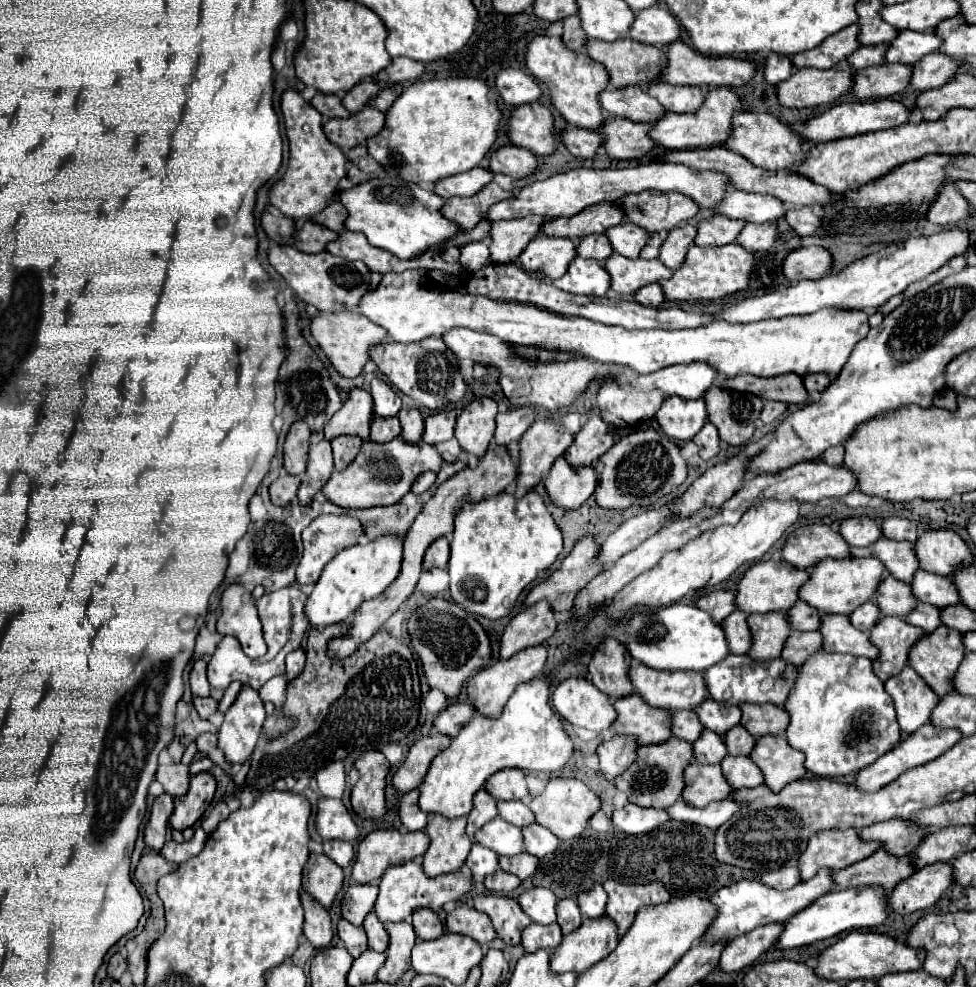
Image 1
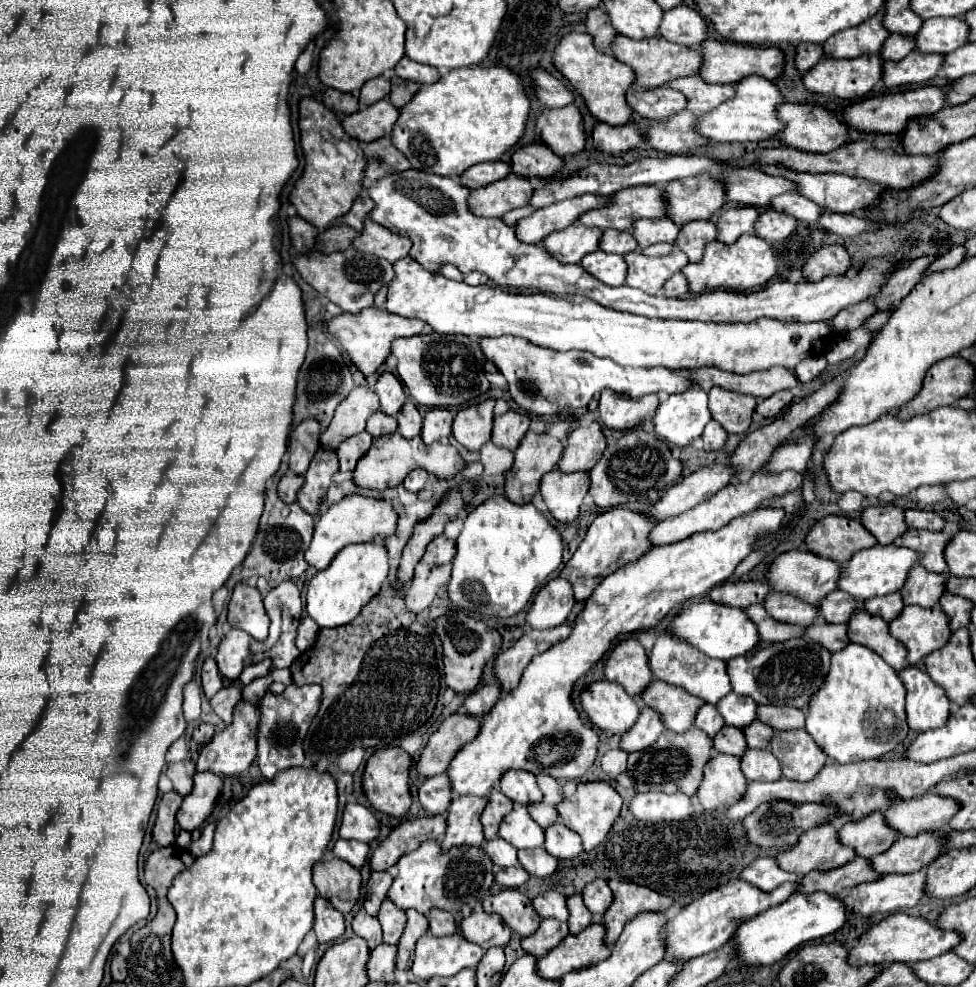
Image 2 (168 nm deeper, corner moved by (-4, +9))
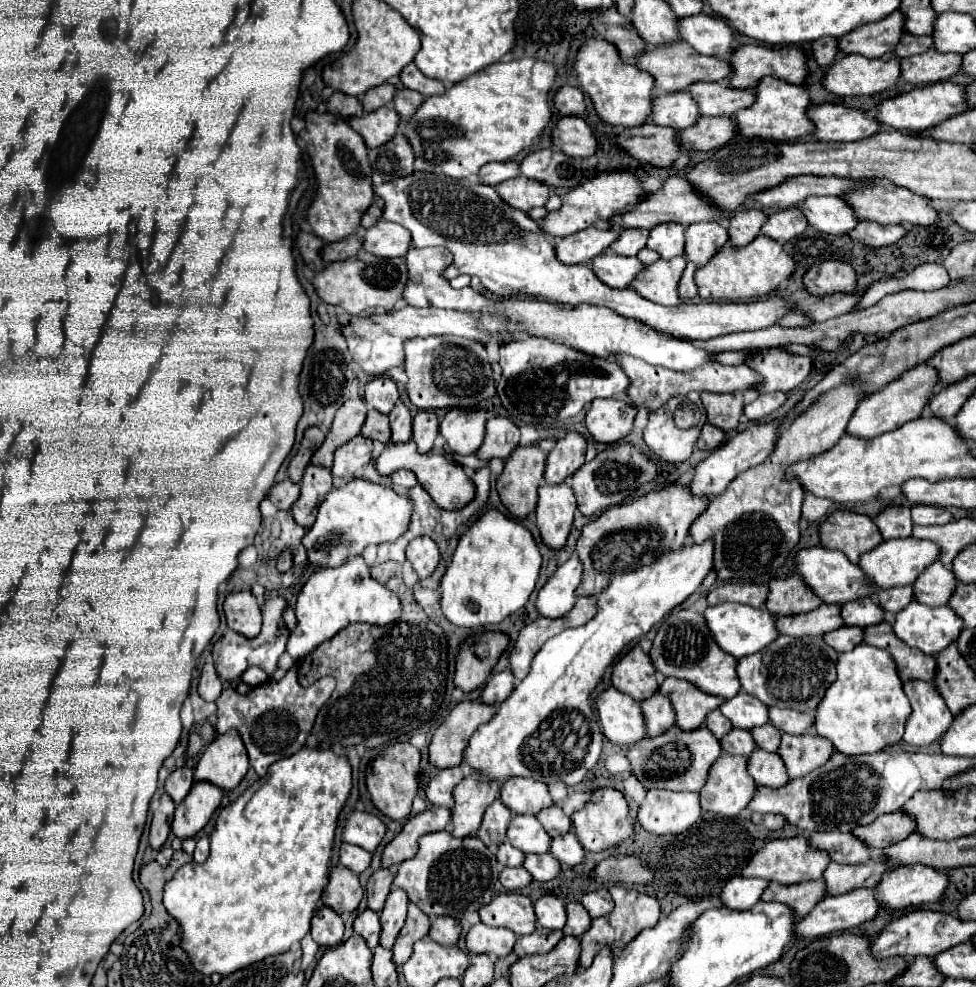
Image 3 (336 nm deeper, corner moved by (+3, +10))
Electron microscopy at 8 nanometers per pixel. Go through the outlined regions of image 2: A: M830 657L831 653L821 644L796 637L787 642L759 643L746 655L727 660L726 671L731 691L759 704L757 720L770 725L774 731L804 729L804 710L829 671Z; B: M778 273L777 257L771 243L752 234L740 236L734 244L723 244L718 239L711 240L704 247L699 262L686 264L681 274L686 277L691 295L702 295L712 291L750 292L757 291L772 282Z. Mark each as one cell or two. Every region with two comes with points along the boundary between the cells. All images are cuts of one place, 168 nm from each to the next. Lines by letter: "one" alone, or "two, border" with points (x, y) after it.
A: two, border (759, 705), (792, 705), (803, 710)
B: one

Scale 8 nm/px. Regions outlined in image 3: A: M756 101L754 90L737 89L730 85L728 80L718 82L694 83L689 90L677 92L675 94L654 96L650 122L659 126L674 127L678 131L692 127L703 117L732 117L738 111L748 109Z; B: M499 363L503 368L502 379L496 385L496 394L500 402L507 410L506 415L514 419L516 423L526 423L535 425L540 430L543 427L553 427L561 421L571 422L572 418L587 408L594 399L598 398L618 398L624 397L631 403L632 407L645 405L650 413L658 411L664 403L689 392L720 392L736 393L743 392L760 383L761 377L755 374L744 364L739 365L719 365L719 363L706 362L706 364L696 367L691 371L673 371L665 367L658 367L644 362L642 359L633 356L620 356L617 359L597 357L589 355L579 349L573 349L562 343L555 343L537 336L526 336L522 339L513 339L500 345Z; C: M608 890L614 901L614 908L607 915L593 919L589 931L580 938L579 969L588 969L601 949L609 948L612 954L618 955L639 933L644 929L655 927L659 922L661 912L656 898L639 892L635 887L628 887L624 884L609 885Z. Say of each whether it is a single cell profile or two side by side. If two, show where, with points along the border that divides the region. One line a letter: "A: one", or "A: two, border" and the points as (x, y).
A: two, border (688, 90), (694, 98), (701, 115)
B: two, border (616, 359), (615, 361), (629, 380), (624, 397)
C: one

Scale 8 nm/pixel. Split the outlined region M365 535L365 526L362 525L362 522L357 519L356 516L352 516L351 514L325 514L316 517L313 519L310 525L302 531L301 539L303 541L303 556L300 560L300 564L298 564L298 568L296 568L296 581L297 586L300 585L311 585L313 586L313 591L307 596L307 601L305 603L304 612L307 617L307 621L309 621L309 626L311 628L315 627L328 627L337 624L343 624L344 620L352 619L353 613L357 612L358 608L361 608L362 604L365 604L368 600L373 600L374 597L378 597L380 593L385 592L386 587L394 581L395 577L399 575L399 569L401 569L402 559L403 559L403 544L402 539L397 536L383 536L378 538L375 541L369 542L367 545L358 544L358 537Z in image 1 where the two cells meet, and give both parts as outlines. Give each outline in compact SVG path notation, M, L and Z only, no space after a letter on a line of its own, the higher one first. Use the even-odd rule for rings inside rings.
M325 514L313 519L310 525L302 531L301 539L303 541L303 556L296 568L297 586L311 585L315 586L321 571L337 553L353 547L358 544L358 537L365 535L365 526L351 514Z
M383 536L367 545L356 544L337 553L321 571L313 591L307 596L304 612L311 628L343 624L368 600L373 600L399 575L403 559L402 539Z

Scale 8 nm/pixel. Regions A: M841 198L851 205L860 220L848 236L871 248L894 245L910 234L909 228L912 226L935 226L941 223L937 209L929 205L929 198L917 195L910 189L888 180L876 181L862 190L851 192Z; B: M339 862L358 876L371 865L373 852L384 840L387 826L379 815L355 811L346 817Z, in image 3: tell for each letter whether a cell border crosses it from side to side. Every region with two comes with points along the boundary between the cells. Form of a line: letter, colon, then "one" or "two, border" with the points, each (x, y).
A: two, border (860, 220), (870, 220), (882, 224), (896, 223), (909, 227)
B: two, border (343, 842), (357, 844), (371, 854)

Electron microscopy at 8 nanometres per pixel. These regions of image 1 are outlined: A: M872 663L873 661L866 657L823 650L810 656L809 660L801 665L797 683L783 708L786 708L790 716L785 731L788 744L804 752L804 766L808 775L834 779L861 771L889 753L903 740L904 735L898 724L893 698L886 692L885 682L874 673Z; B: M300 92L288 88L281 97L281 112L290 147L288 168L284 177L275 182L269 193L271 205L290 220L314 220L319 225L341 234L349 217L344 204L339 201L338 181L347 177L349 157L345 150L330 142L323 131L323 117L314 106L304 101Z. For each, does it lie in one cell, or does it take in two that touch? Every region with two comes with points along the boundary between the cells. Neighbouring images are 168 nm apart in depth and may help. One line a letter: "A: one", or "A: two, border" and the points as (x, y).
A: one
B: two, border (338, 200), (334, 199), (312, 219)

